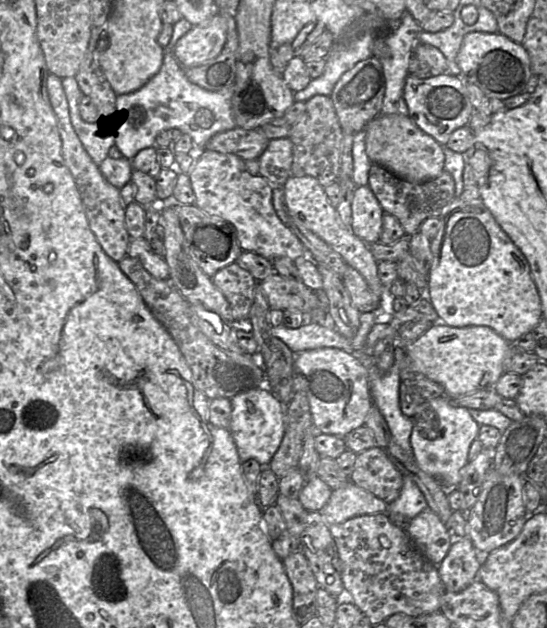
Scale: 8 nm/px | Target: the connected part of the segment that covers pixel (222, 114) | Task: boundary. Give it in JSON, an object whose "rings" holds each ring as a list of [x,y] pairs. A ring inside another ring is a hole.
{"rings":[[[185,18],[174,24],[172,37],[164,48],[159,72],[140,89],[117,95],[114,145],[123,157],[132,160],[141,150],[154,147],[156,137],[169,129],[179,129],[188,134],[196,149],[204,149],[214,135],[237,127],[232,112],[235,84],[227,89],[212,92],[192,83],[172,52],[177,41],[193,27]]]}

